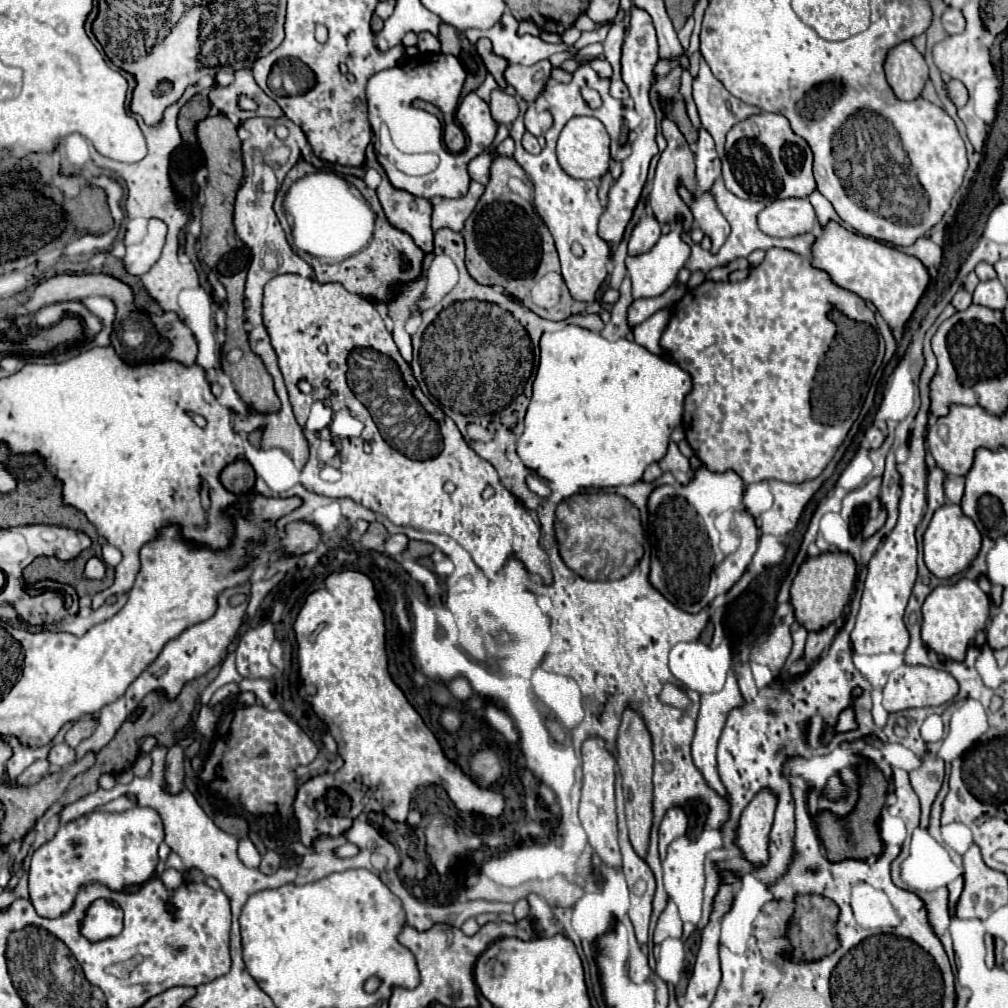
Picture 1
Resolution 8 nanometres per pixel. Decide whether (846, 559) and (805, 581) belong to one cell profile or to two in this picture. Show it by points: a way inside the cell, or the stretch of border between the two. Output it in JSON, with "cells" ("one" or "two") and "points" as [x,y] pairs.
{"cells":"one","points":[[826,576]]}

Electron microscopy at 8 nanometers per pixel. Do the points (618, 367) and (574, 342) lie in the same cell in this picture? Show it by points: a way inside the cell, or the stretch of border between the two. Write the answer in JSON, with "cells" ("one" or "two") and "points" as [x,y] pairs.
{"cells":"one","points":[[618,366]]}

